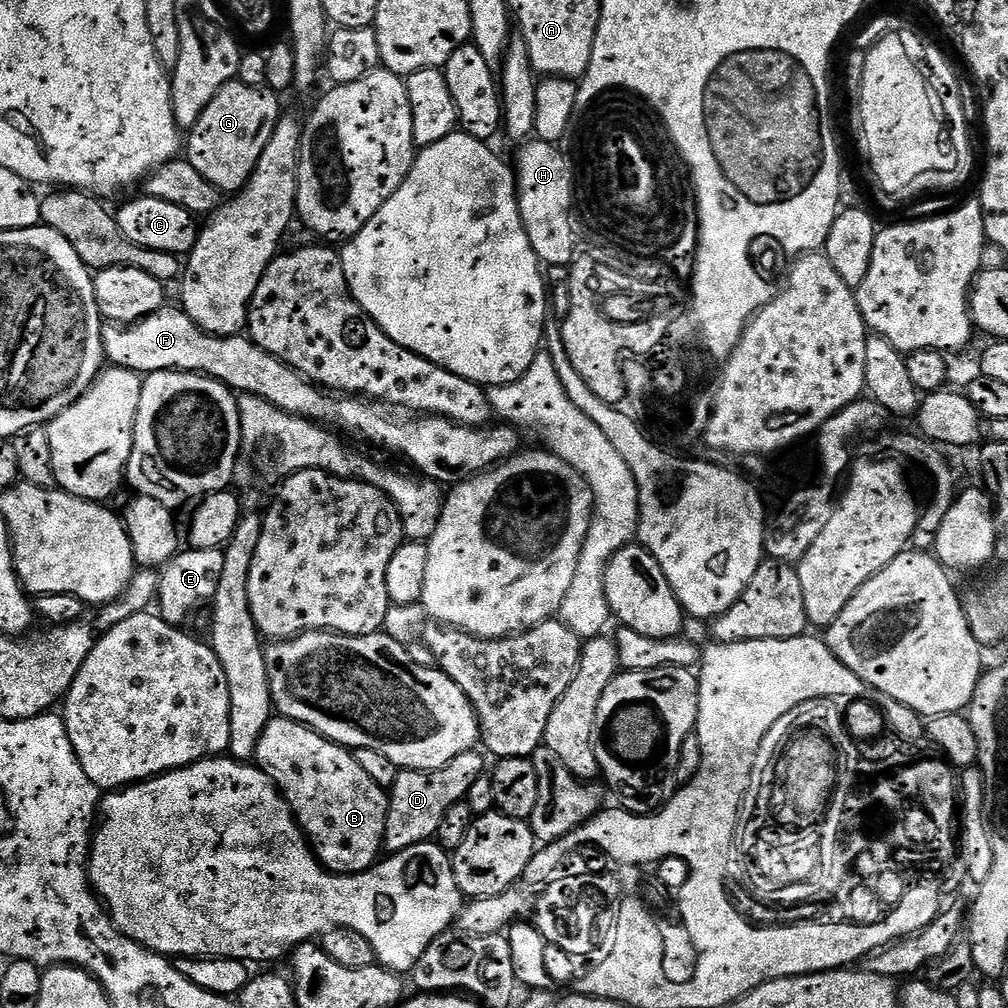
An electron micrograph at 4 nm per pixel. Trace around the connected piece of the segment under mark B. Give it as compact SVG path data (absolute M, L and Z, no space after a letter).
M273 718L256 746L254 763L271 778L280 795L288 801L300 831L327 871L352 876L355 872L365 872L381 859L388 817L388 792L380 788L378 782L362 770L362 766L358 766L355 755L349 749L319 736L313 728L307 728L297 720Z

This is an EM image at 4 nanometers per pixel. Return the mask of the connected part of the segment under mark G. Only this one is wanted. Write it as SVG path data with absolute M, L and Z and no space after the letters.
M239 82L230 83L218 90L210 106L206 106L206 110L186 136L186 158L192 163L194 170L198 170L202 178L210 181L221 193L239 192L252 177L252 171L258 166L258 158L262 158L262 150L266 150L266 142L270 142L276 123L282 118L280 100L281 97L271 90L246 86Z

